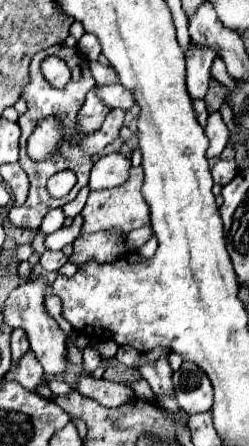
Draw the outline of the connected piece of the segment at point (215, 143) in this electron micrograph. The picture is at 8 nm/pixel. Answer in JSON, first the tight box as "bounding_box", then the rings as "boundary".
{"bounding_box":[204,111,230,159],"boundary":[[[216,111],[216,113],[212,113],[212,115],[208,117],[208,125],[206,125],[204,131],[206,131],[208,139],[210,139],[210,147],[208,147],[208,151],[206,151],[206,157],[208,157],[208,159],[210,159],[210,157],[218,157],[218,155],[224,151],[224,147],[228,145],[228,139],[230,139],[228,127],[226,127],[226,123],[222,121],[220,111]]]}

